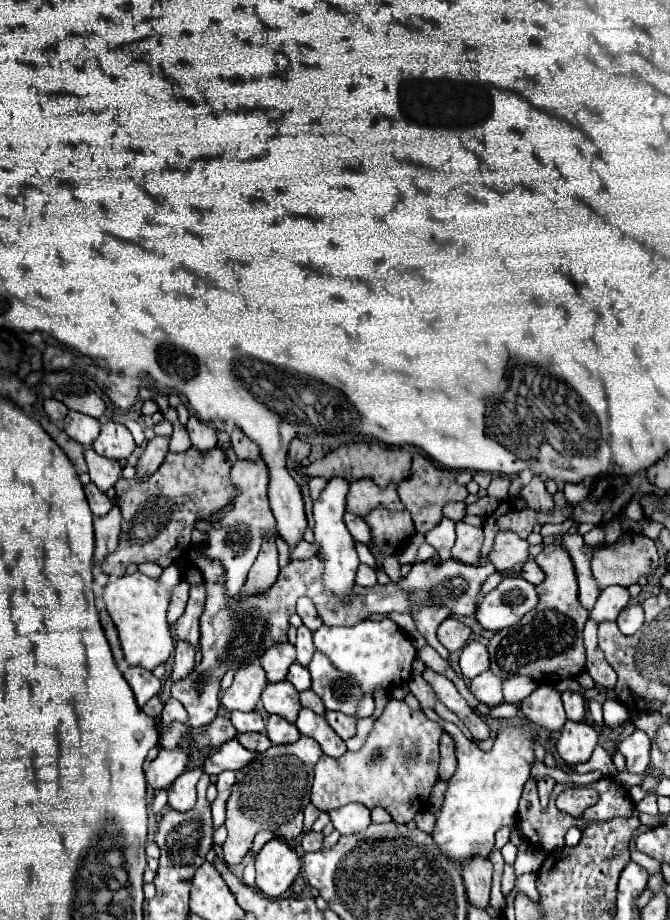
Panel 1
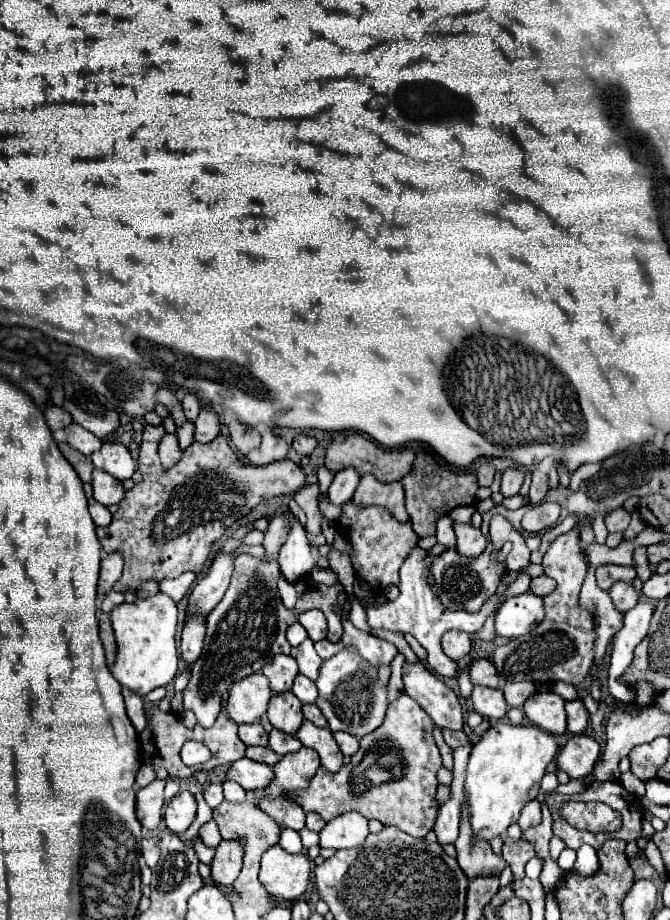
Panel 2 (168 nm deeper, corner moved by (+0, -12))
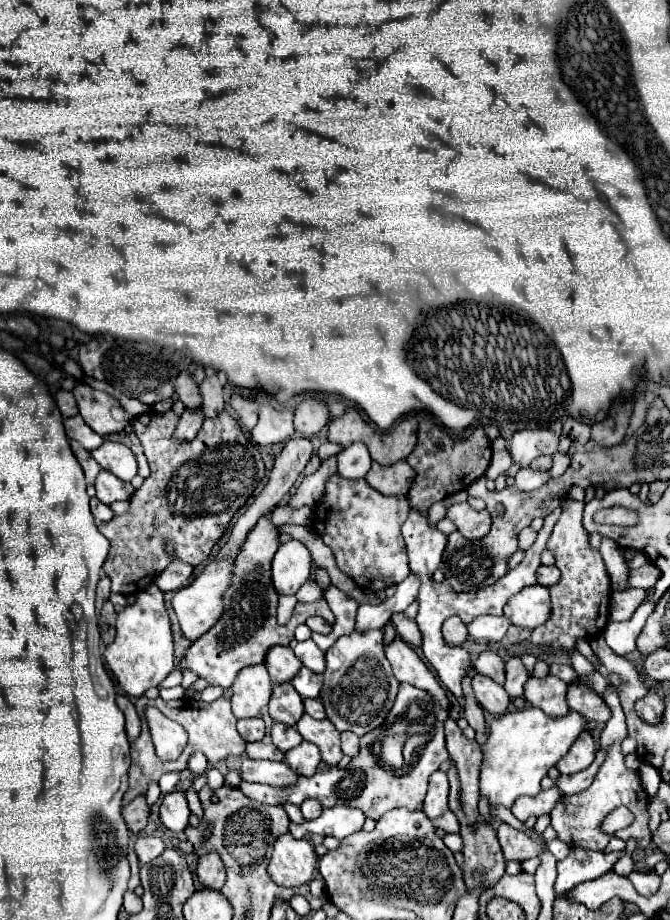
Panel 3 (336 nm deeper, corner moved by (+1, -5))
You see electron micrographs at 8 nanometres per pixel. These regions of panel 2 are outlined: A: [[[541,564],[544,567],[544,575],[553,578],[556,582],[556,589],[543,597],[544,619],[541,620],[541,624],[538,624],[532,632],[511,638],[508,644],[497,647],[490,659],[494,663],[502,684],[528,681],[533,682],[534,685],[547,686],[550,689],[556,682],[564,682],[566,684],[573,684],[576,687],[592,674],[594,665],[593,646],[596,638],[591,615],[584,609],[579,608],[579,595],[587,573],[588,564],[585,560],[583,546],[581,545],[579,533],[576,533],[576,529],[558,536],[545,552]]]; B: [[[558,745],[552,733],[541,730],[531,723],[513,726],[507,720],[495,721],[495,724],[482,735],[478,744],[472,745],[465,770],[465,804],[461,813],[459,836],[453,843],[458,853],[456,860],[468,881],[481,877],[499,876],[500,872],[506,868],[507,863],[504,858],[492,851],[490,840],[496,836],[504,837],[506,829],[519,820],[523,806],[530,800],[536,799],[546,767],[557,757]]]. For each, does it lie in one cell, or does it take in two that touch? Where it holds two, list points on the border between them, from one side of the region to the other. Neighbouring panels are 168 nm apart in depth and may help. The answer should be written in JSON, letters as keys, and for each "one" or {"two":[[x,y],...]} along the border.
{"A":"one","B":{"two":[[465,803],[467,820],[471,830],[471,840],[473,842],[478,840],[489,842]]}}

